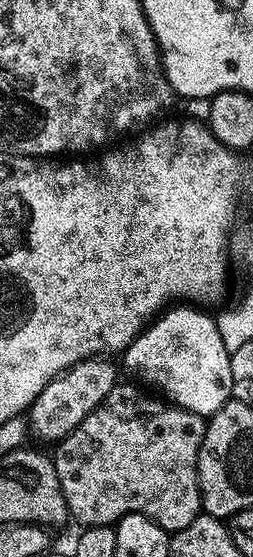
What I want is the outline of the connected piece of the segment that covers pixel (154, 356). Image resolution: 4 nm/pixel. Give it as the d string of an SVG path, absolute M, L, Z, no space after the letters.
M179 304L162 311L125 349L121 364L161 388L161 394L170 403L208 418L232 397L235 381L231 374L230 352L223 344L220 325L195 308L198 307Z

